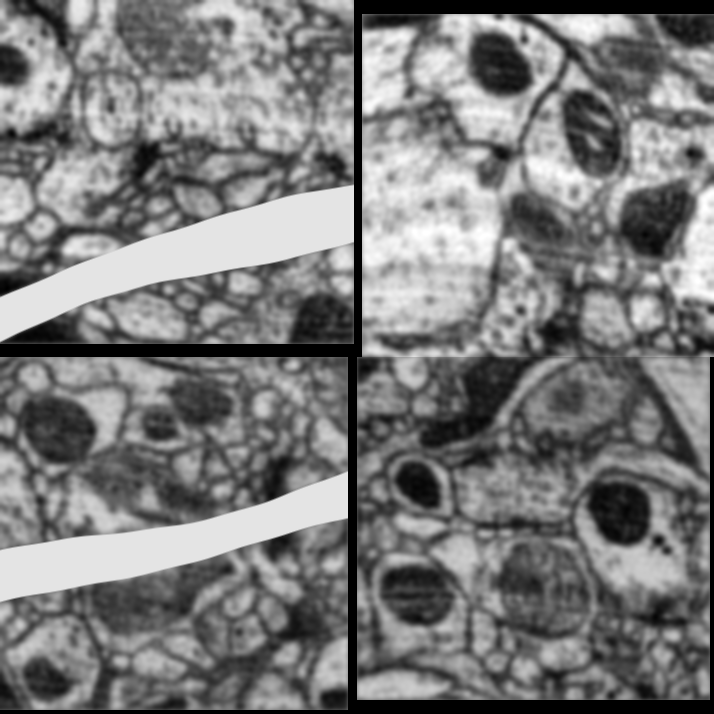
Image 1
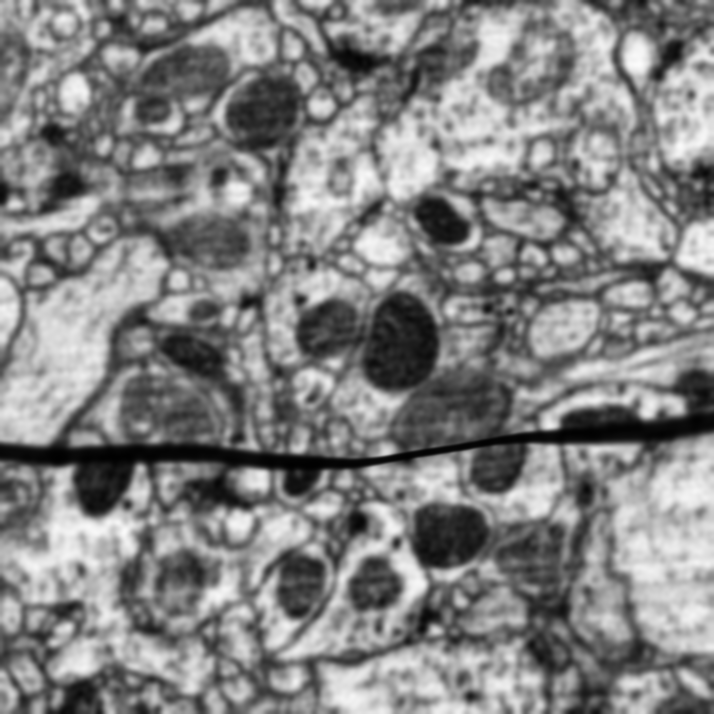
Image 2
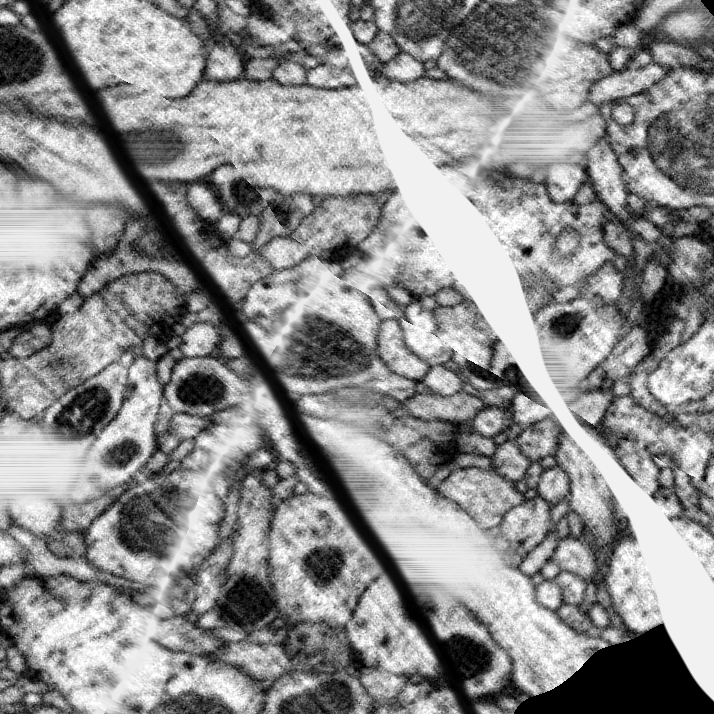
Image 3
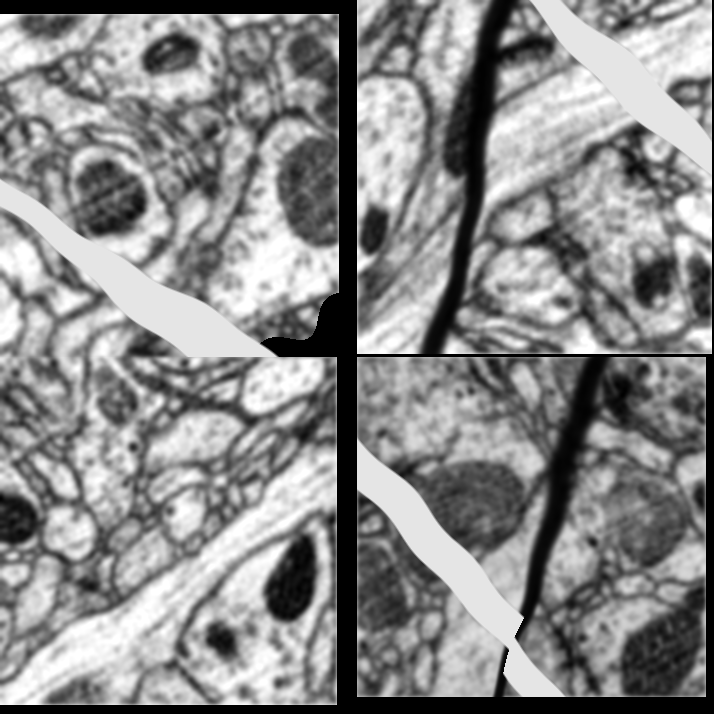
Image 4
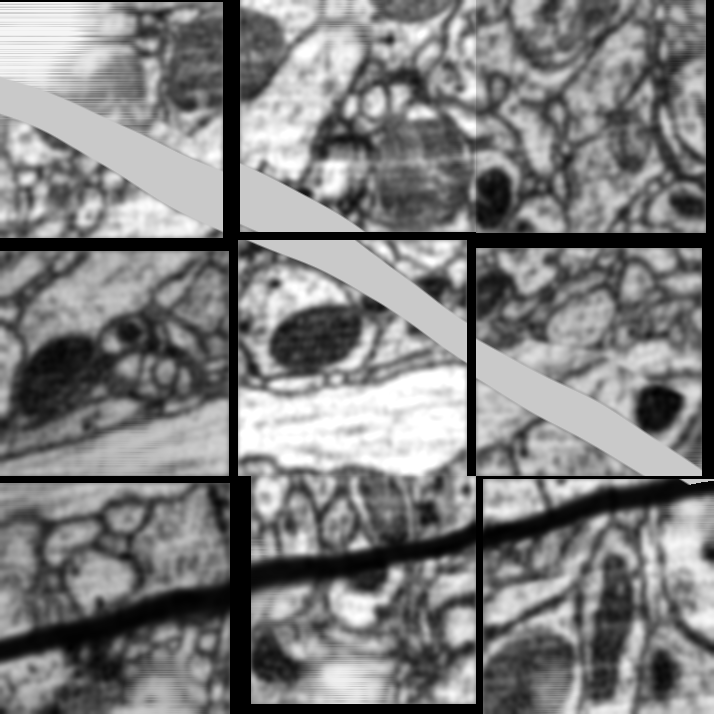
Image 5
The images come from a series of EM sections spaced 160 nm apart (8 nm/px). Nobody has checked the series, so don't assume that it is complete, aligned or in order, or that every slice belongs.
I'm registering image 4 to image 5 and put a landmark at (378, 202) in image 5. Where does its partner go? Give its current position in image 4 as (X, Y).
(614, 558)

